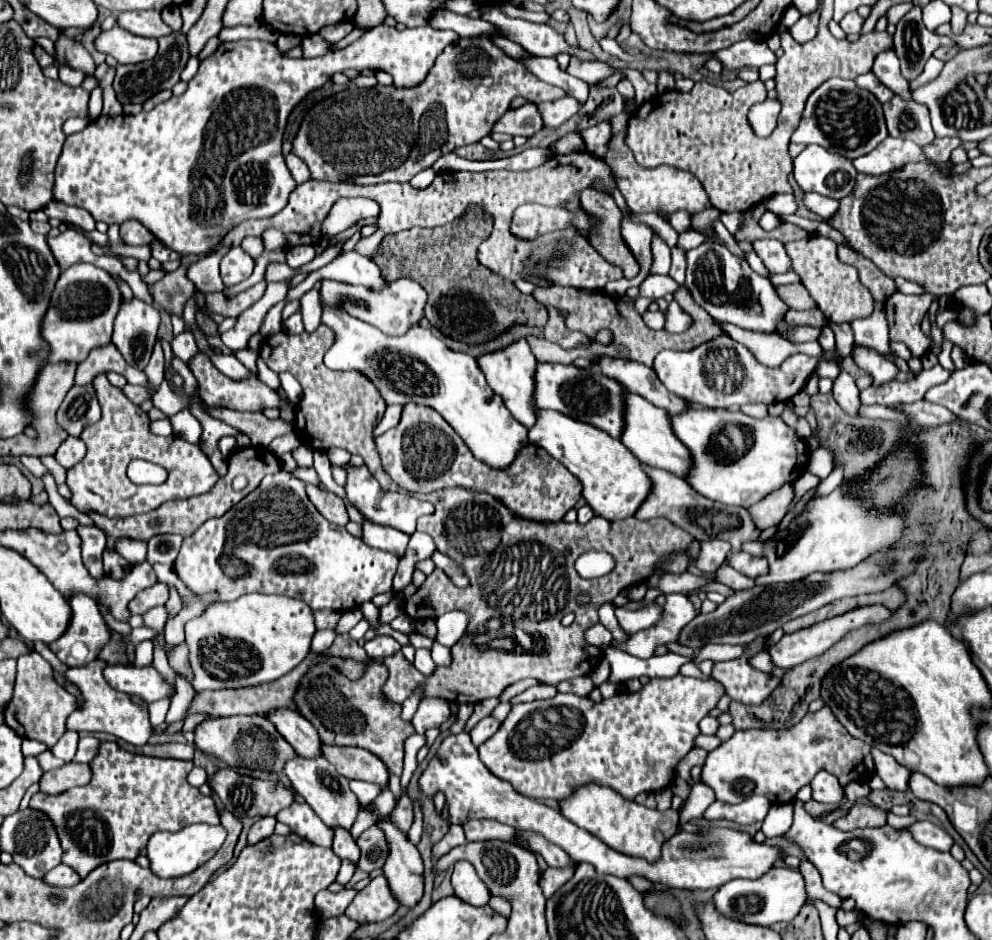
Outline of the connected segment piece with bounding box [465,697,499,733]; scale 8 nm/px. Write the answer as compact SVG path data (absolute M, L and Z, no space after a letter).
M493 697L493 699L485 699L485 701L481 701L481 703L477 703L477 707L475 707L475 715L473 717L469 717L469 721L465 723L465 733L469 733L471 731L471 727L481 719L481 717L485 717L495 705L497 705L499 701Z

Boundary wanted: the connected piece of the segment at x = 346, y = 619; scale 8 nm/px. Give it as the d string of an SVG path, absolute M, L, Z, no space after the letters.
M349 611L349 613L343 613L341 615L341 619L339 619L339 623L335 625L335 635L345 635L347 631L351 631L359 621L363 619L363 613L361 611Z

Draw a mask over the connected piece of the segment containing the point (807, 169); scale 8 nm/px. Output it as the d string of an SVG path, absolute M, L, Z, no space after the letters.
M807 145L795 159L795 179L803 191L841 199L855 189L857 169L851 159L829 153L825 147Z

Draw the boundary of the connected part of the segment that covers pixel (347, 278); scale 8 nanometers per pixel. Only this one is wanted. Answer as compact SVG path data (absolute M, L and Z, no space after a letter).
M347 251L339 257L335 257L329 265L321 267L319 271L313 271L309 275L313 281L317 279L333 279L333 281L339 281L339 283L353 283L353 285L361 285L361 287L369 287L371 291L381 291L381 287L385 287L385 277L381 275L379 267L355 253L355 251Z

